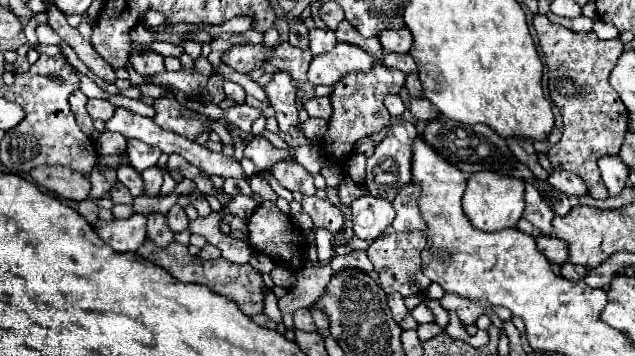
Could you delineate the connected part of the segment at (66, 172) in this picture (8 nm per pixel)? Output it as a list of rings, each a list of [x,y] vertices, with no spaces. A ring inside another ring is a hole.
[[[42,165],[28,171],[28,175],[38,185],[56,193],[60,199],[82,201],[88,197],[88,191],[90,191],[90,181],[82,173],[76,173],[62,165]]]

